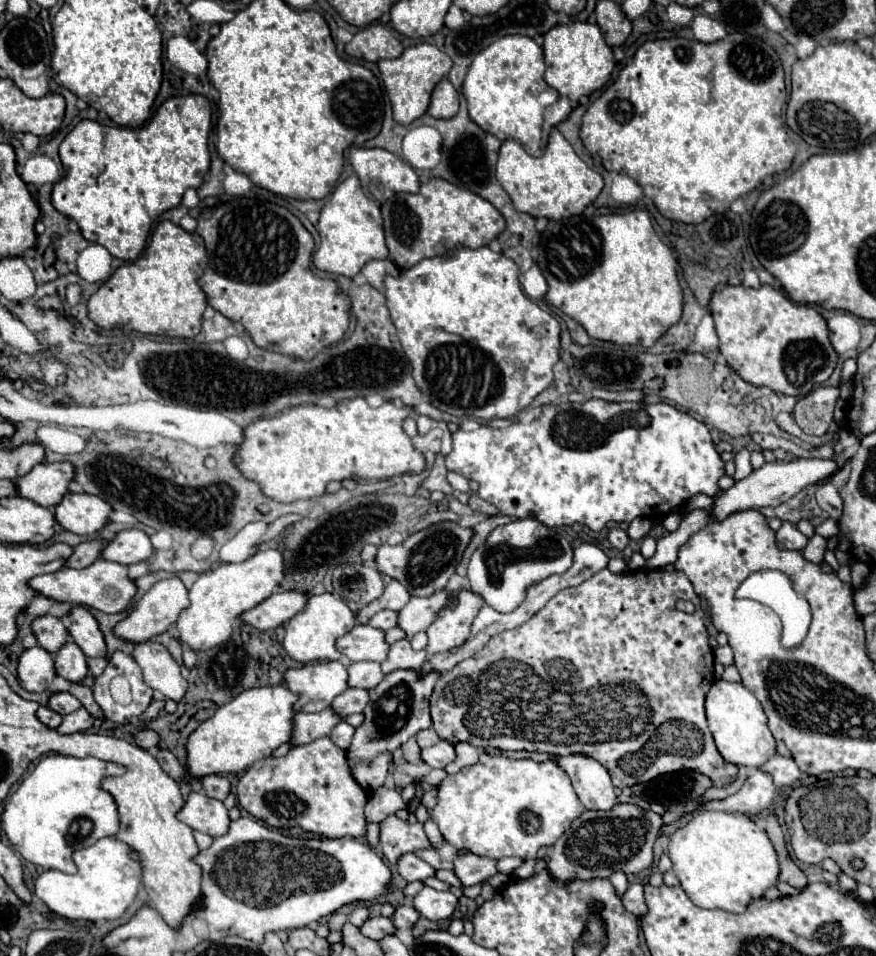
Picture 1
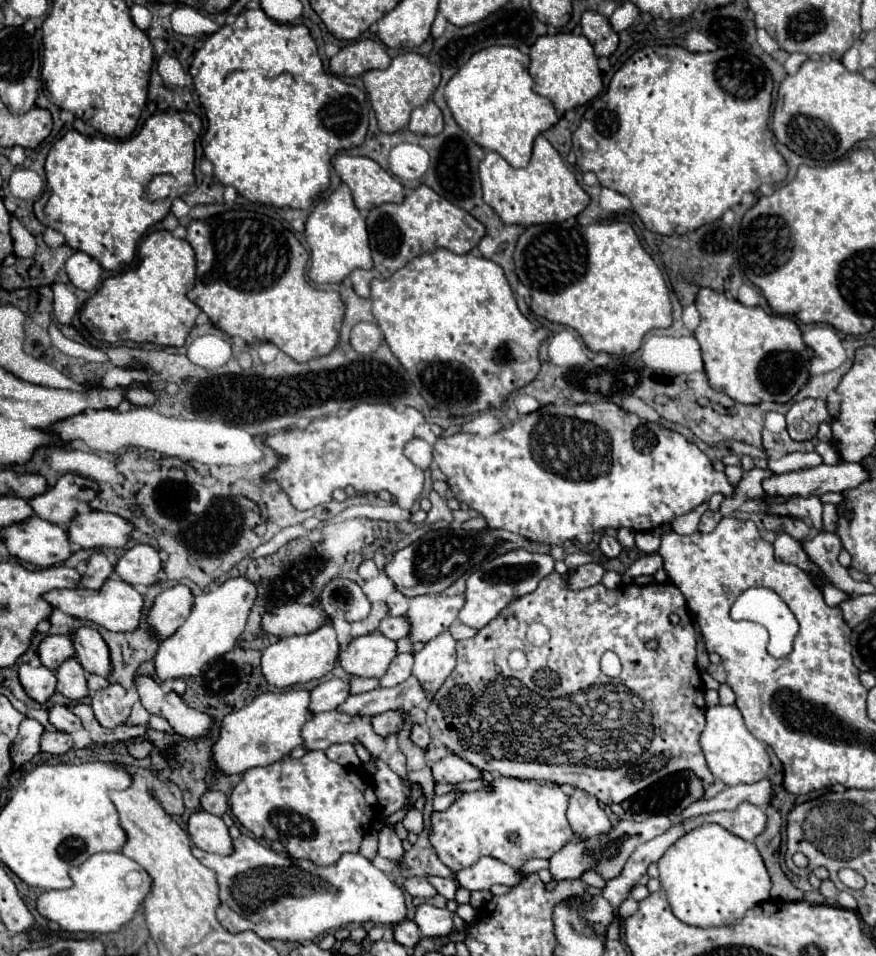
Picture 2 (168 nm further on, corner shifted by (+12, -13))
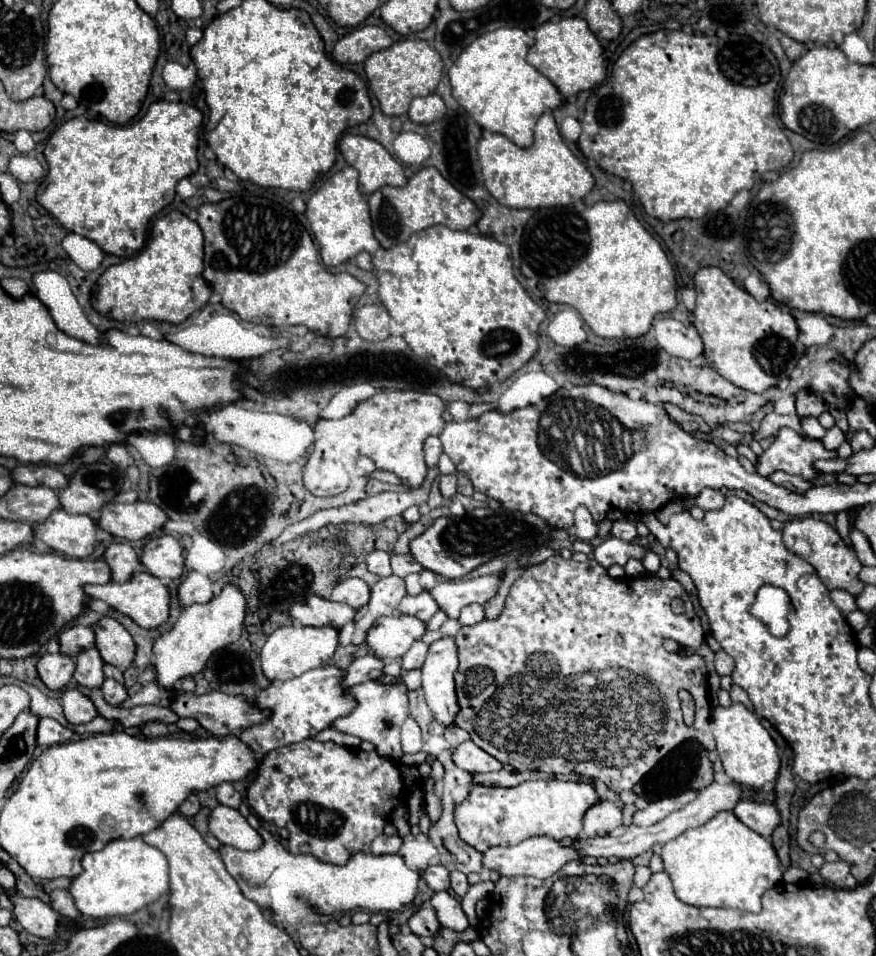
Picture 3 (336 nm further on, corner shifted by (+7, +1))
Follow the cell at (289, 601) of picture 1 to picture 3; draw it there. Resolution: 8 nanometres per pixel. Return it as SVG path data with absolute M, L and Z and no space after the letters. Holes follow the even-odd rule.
M311 596L303 604L293 604L291 606L291 616L293 616L295 622L305 624L305 626L327 626L327 624L331 624L333 628L341 630L347 622L353 622L355 620L355 608L351 608L347 604L325 600L325 598L319 598L319 596Z

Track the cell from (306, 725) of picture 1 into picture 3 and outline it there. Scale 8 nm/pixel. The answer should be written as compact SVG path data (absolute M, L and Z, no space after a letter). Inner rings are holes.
M371 680L365 684L357 684L351 688L353 696L357 696L359 706L345 718L335 720L333 728L345 734L359 736L361 740L373 742L377 746L377 754L385 756L387 760L399 762L403 752L401 752L401 742L399 742L399 730L405 718L409 716L409 698L407 698L407 686L401 682L395 684L383 684L379 680Z

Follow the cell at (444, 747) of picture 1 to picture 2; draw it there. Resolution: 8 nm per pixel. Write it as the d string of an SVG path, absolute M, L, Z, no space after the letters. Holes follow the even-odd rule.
M448 754L442 760L430 764L430 770L436 782L460 782L480 778L480 770L476 770L472 764L464 762L456 754Z

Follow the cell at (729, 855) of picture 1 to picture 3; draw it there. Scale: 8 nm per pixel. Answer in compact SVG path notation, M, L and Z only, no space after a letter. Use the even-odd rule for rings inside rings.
M719 812L703 826L689 828L675 840L669 840L667 844L663 844L661 858L667 874L671 876L677 898L691 906L717 906L717 908L725 906L745 912L761 912L763 892L773 888L783 878L783 868L771 840L747 828L733 812Z

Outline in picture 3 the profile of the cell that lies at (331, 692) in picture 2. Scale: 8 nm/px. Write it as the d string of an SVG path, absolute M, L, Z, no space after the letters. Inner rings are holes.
M369 652L367 656L357 658L345 674L345 686L355 686L355 684L363 684L369 680L377 680L383 674L385 662L381 658L377 658L373 652Z

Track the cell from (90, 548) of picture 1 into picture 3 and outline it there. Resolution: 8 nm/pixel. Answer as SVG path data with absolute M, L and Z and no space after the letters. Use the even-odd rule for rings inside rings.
M125 542L111 544L105 550L105 562L111 566L113 582L129 582L133 572L141 566L137 552Z

